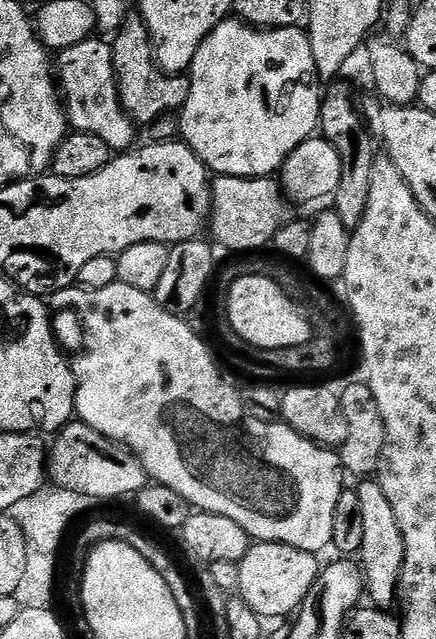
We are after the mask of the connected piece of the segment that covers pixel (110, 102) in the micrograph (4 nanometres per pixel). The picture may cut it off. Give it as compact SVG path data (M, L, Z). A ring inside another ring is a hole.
M90 38L79 46L60 49L55 60L55 76L63 93L63 107L67 124L72 131L95 134L103 138L114 153L124 154L134 147L138 129L121 105L121 90L117 85L117 71L113 61L113 46L108 39Z

